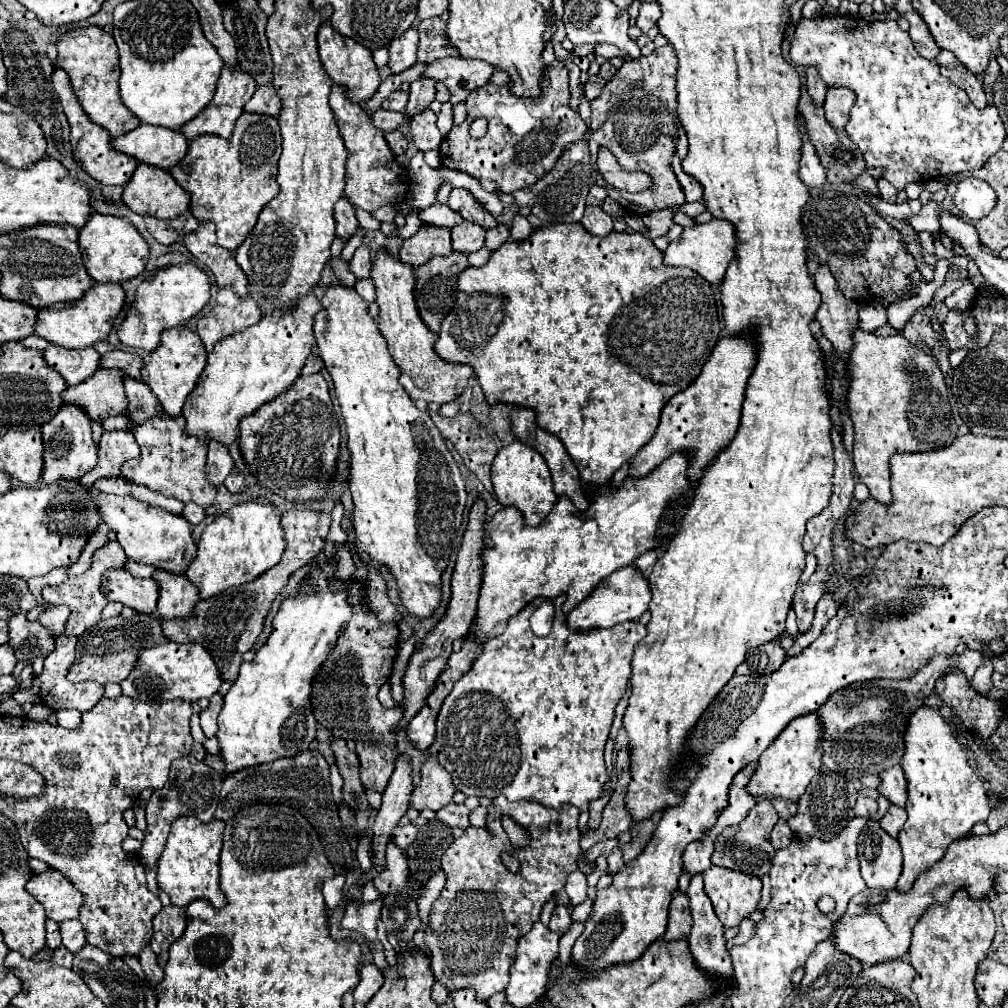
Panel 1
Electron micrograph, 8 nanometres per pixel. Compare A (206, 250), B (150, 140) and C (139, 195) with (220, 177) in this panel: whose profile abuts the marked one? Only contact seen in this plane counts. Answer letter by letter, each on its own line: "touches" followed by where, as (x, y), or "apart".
A: touches (216, 237)
B: touches (183, 158)
C: touches (182, 188)

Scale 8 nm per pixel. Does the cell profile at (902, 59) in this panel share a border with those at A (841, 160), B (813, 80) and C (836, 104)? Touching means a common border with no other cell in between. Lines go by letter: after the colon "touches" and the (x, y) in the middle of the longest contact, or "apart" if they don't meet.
A: touches (856, 146)
B: touches (819, 75)
C: touches (852, 105)

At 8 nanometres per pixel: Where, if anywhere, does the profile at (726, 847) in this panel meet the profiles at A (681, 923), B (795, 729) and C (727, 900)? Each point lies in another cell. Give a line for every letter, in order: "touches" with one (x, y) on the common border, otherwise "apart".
A: apart
B: touches (765, 797)
C: touches (737, 870)

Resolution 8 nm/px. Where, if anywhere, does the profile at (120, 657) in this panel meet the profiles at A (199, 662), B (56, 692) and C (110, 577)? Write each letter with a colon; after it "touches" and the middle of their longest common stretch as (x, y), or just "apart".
A: touches (139, 656)
B: touches (71, 666)
C: touches (146, 612)

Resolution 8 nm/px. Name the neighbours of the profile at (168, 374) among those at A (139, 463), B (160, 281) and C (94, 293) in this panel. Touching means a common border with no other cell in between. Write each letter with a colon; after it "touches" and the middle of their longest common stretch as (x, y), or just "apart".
A: touches (170, 415)
B: touches (164, 331)
C: apart

